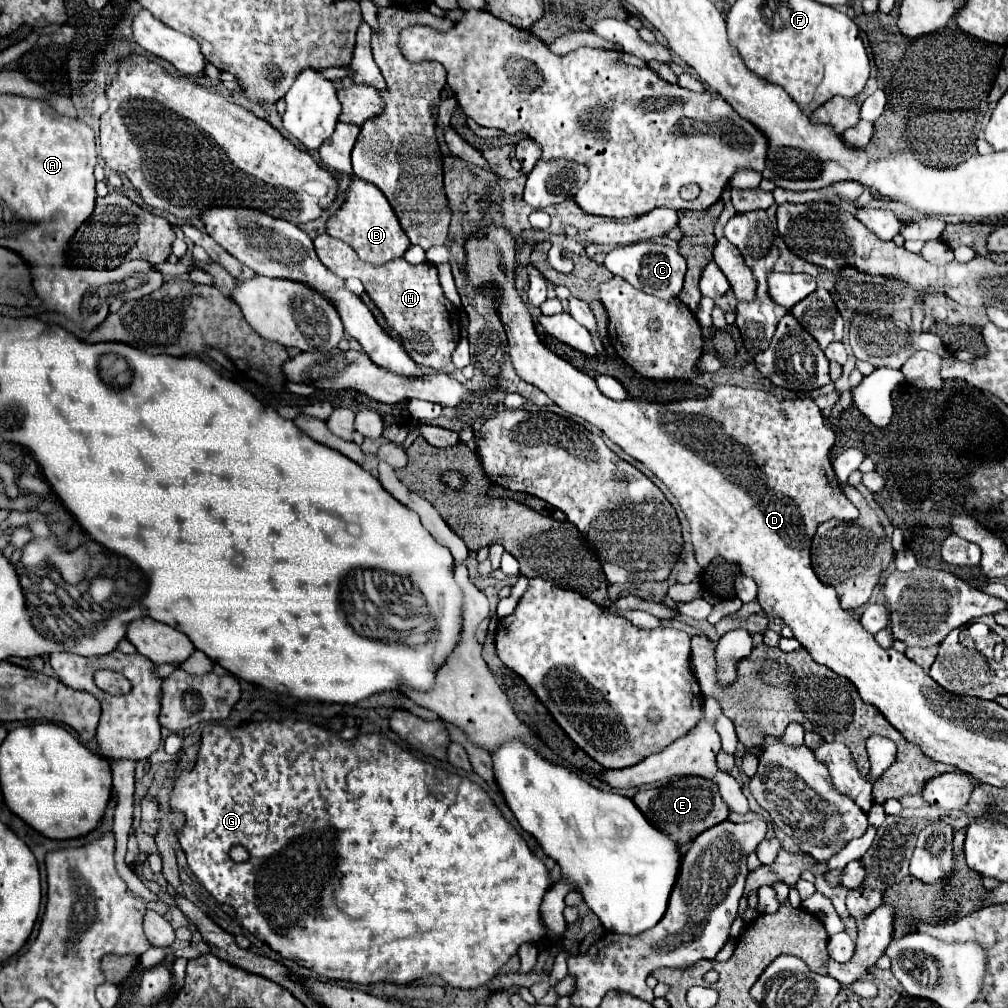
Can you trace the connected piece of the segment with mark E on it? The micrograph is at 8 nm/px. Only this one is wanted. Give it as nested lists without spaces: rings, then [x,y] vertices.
[[[683,776],[659,788],[639,790],[633,802],[655,828],[663,830],[665,834],[671,834],[675,840],[679,840],[681,846],[685,846],[689,840],[699,836],[701,832],[709,830],[711,826],[727,820],[729,816],[729,808],[719,796],[719,786],[713,780],[697,778],[697,776]]]

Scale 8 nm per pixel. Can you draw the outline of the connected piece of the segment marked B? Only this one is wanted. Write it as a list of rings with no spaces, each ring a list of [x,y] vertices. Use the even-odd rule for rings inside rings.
[[[353,176],[349,192],[347,192],[347,202],[341,206],[341,210],[329,218],[327,222],[327,234],[347,242],[361,260],[369,264],[387,264],[395,258],[401,258],[411,242],[407,240],[407,234],[401,230],[401,224],[393,212],[393,208],[387,204],[387,198],[383,192],[379,192],[375,186],[369,182],[363,182]]]

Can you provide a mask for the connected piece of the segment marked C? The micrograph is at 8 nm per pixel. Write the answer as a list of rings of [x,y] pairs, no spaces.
[[[635,242],[635,244],[627,244],[627,246],[619,246],[611,250],[605,258],[605,268],[625,278],[631,286],[647,294],[653,294],[657,298],[669,300],[669,298],[679,296],[687,264],[685,264],[685,258],[675,248],[663,246],[657,242]]]

